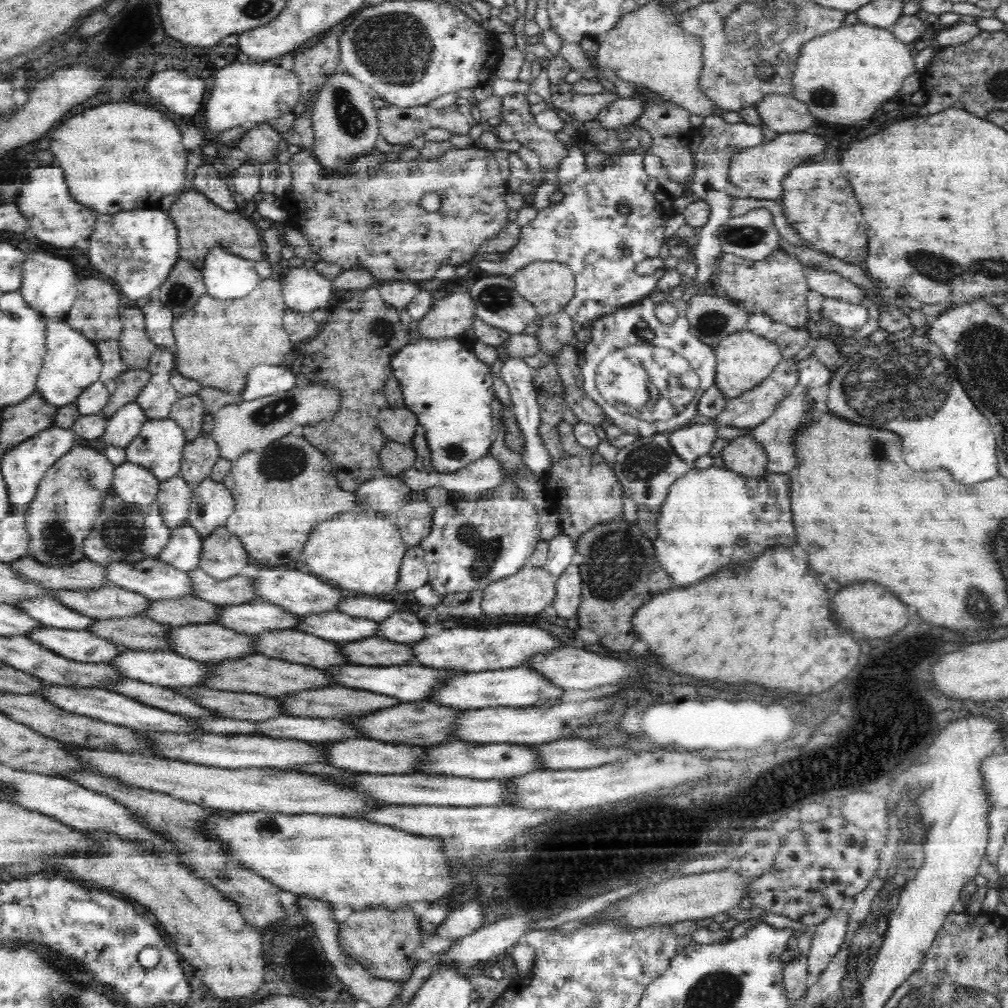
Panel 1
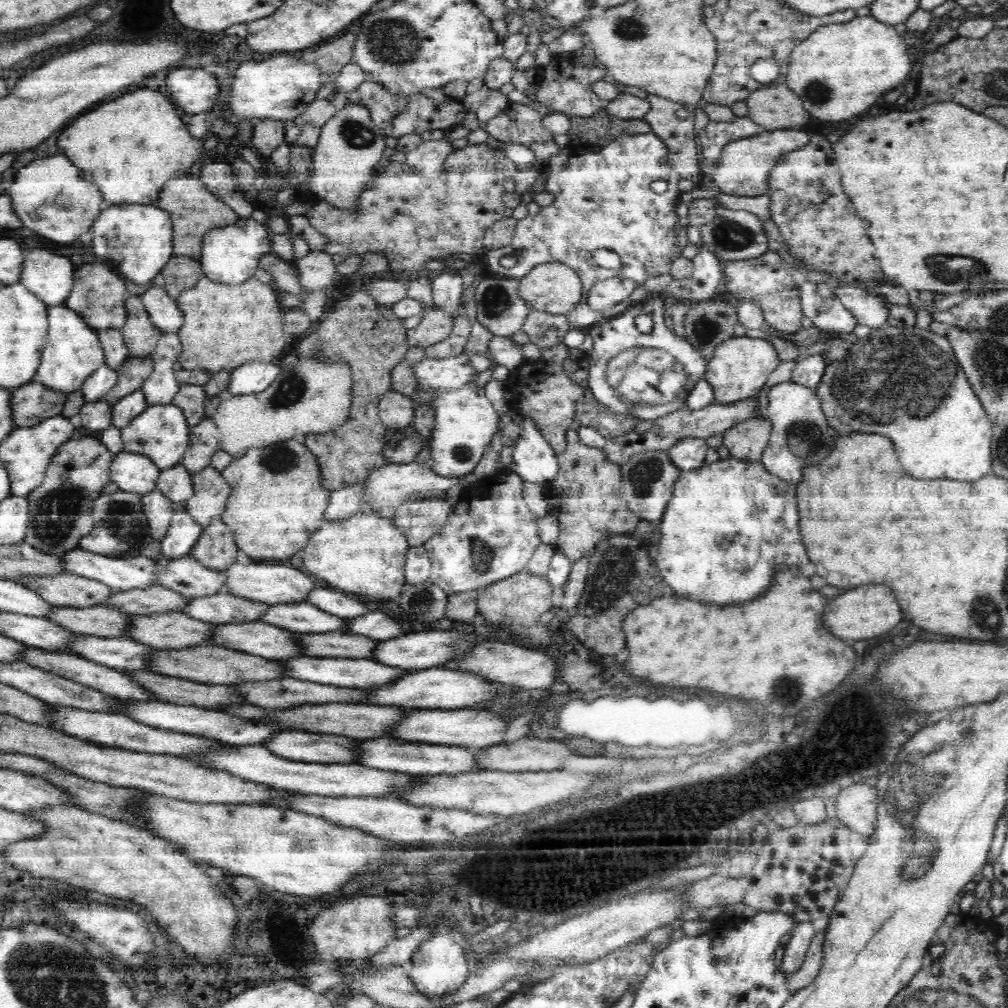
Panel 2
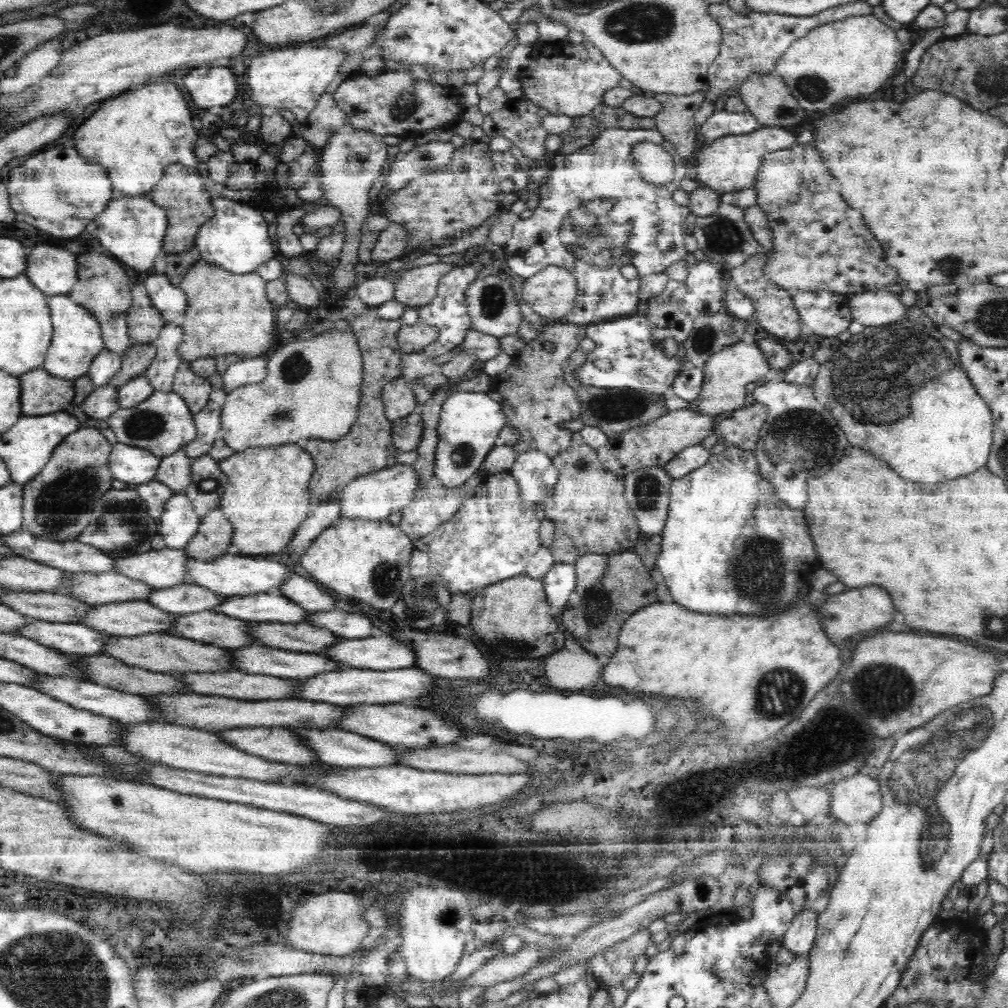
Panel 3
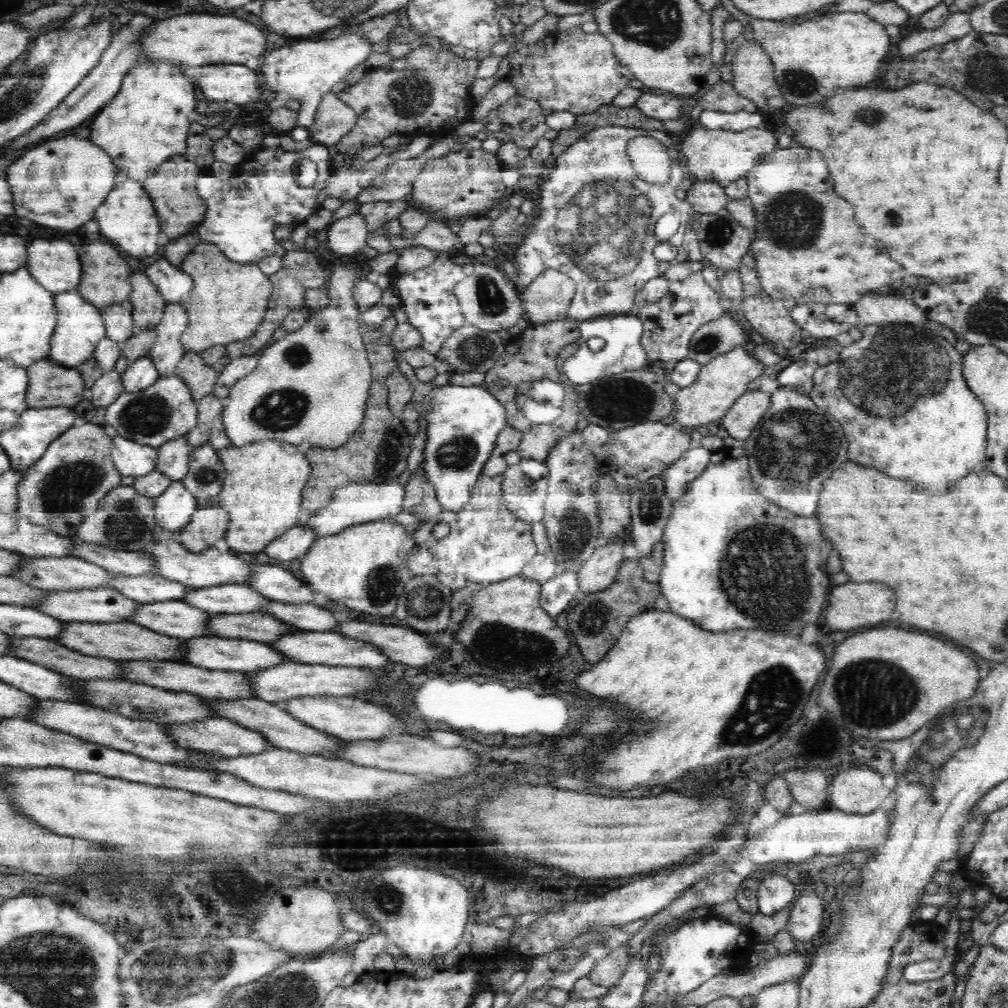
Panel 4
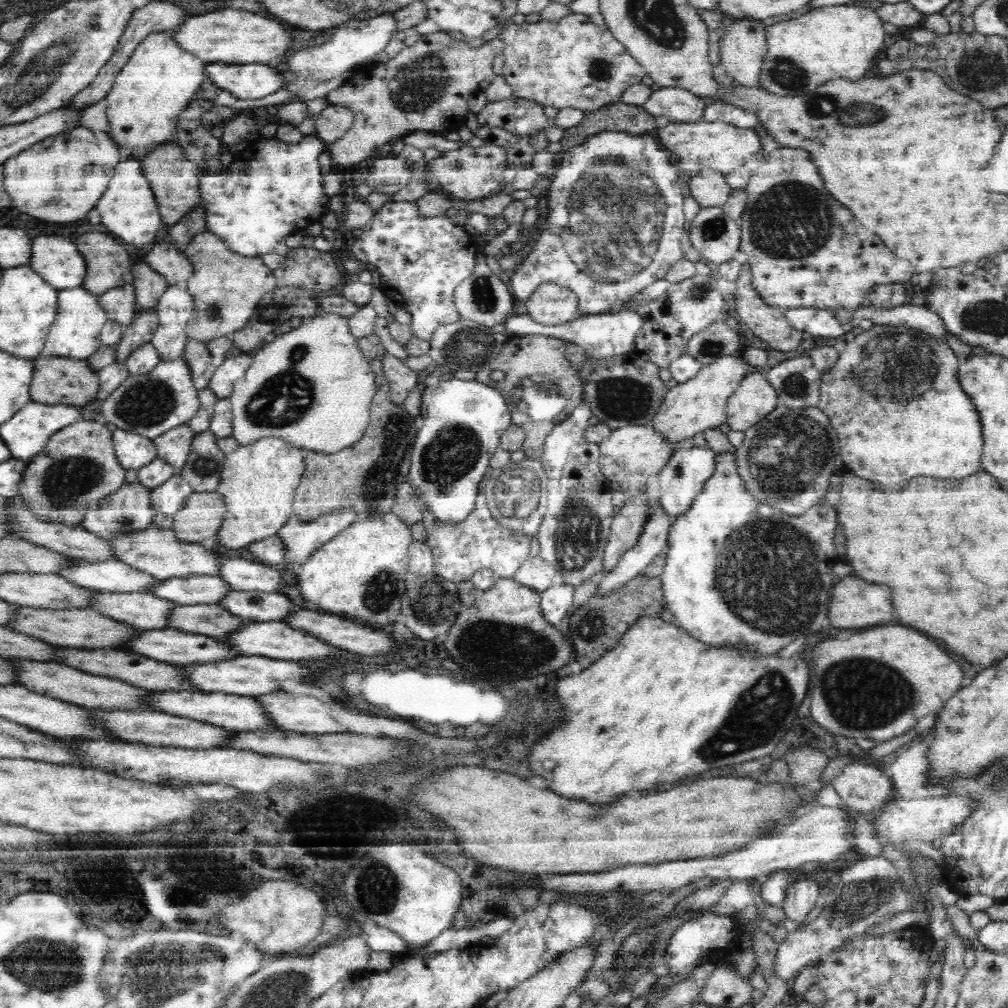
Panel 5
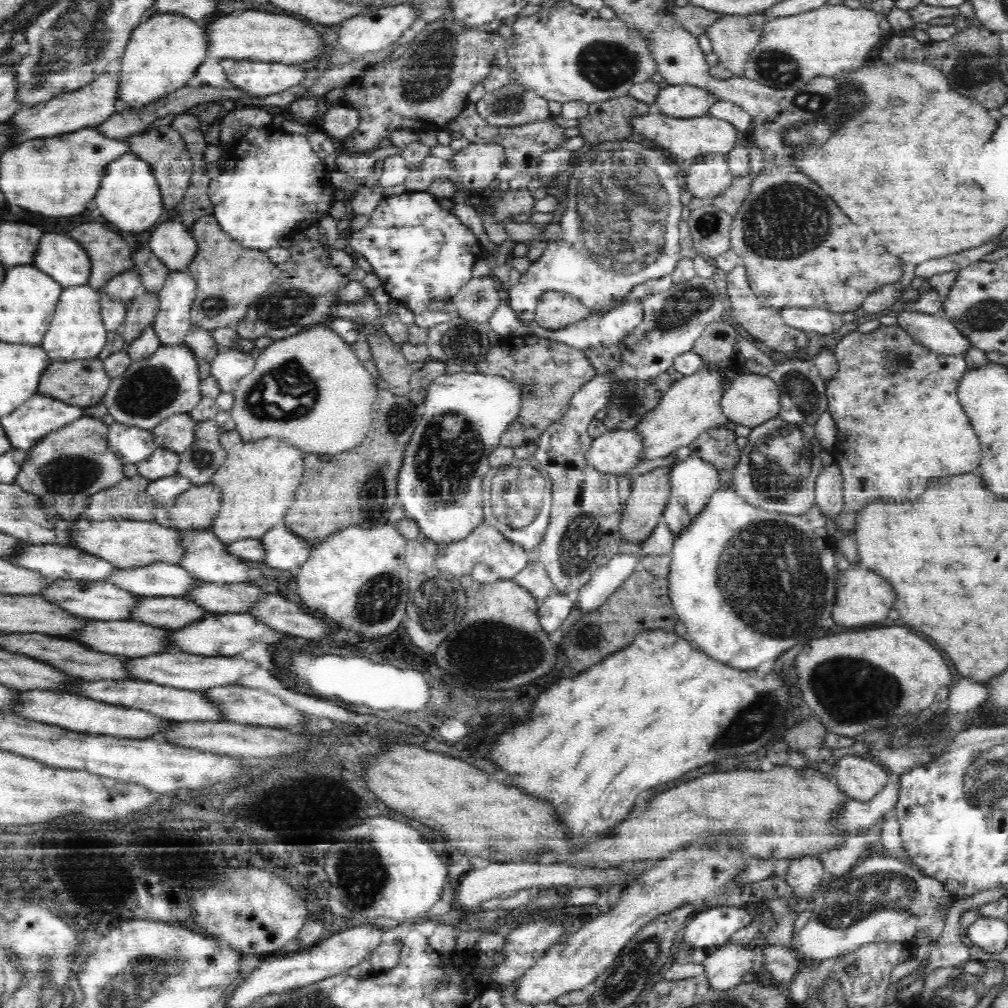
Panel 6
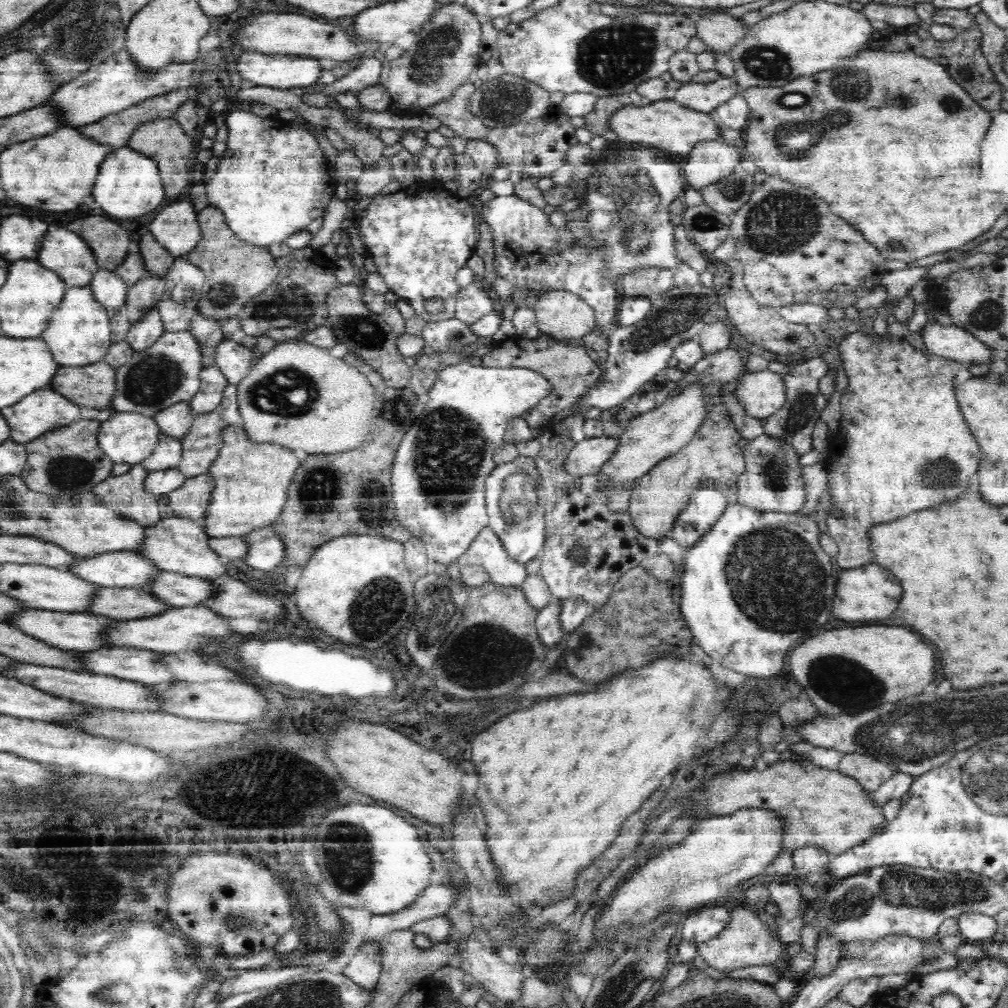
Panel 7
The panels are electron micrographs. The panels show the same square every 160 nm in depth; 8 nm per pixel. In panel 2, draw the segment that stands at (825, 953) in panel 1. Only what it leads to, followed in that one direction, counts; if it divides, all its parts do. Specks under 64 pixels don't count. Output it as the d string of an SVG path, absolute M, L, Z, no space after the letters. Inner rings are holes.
M826 929L820 930L815 934L806 951L804 964L802 964L800 970L796 974L792 974L792 976L787 976L786 974L787 984L792 994L802 990L802 988L806 988L818 976L820 968L822 968L824 934L826 934Z

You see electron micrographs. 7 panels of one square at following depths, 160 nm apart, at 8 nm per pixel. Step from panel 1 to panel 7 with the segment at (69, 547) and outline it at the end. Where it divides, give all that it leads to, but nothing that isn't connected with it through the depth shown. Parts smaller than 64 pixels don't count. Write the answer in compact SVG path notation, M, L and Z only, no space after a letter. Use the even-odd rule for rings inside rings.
M75 420L65 426L40 436L38 440L25 443L27 461L19 476L34 492L44 492L52 496L64 496L73 492L90 492L96 483L112 477L115 462L106 455L98 444L98 428L101 422Z

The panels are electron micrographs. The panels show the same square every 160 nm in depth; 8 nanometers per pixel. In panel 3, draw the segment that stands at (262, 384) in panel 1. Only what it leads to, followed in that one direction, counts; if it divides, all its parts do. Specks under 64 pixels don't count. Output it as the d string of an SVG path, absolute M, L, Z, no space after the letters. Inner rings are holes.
M246 357L228 366L223 374L222 388L229 393L246 384L258 384L264 376L266 376L266 360L261 357Z

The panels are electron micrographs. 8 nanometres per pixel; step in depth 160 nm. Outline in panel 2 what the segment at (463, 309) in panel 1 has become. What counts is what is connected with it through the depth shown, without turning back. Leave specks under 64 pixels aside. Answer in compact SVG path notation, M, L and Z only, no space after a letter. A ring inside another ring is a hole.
M426 308L422 320L406 332L410 346L426 348L437 342L446 340L452 334L454 319L438 308Z

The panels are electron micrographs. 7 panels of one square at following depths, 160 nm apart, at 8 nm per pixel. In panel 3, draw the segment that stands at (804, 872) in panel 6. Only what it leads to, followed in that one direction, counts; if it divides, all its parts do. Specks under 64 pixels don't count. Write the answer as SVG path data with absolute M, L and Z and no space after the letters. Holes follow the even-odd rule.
M802 910L790 922L780 944L797 955L806 955L814 946L817 935L818 913L814 910Z

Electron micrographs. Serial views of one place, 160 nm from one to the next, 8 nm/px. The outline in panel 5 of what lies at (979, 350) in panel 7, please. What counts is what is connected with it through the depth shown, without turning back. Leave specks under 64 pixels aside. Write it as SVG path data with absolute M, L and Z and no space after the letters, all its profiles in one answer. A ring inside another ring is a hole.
M907 304L890 308L860 306L853 312L856 323L861 320L871 320L873 324L909 326L946 342L947 328L942 317L925 305Z

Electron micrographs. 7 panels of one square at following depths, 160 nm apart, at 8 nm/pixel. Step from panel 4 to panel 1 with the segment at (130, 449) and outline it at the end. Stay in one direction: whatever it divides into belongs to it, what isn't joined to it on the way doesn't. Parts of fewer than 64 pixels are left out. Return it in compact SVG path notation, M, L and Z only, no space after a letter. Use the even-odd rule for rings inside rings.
M127 461L116 466L111 486L122 501L137 505L143 517L149 514L151 505L157 503L159 480L140 464Z

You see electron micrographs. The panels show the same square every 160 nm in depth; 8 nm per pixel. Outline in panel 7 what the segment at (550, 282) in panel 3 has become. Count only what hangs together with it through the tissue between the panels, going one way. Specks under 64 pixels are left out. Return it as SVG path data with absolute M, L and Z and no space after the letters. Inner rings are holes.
M565 290L546 291L532 301L540 332L557 339L586 336L596 329L596 312L576 294Z

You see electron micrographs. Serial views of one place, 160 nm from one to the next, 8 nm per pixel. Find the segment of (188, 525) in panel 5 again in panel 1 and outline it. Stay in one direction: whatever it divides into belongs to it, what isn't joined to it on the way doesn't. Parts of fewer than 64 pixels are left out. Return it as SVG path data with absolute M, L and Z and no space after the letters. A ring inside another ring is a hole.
M219 527L203 540L199 568L214 579L228 580L248 567L248 556L242 542Z

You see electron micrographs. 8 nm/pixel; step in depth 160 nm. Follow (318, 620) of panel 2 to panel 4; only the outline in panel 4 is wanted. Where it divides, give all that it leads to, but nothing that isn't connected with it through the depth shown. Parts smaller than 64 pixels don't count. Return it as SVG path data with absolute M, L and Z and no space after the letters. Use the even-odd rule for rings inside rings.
M246 583L216 584L210 588L190 587L182 600L191 607L199 608L209 614L262 613L266 604L270 604L270 599L254 591Z

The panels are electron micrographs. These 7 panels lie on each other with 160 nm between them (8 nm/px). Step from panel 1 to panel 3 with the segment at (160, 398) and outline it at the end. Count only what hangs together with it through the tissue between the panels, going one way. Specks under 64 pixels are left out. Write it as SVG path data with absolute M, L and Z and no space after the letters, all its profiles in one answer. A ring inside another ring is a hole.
M179 322L166 323L160 336L153 342L157 353L144 374L152 385L153 392L172 390L174 376L184 361L177 353L182 337L183 331Z

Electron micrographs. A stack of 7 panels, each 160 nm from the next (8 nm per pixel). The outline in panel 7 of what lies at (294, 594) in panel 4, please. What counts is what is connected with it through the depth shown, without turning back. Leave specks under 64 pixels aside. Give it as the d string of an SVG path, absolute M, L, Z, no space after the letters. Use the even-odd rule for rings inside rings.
M174 515L154 525L147 524L143 544L138 546L135 552L146 556L146 559L150 559L151 564L161 571L210 580L210 578L228 575L224 564L220 562L220 556L210 550L208 546L210 540L211 537L205 532L204 527L198 526L191 519L182 519Z

